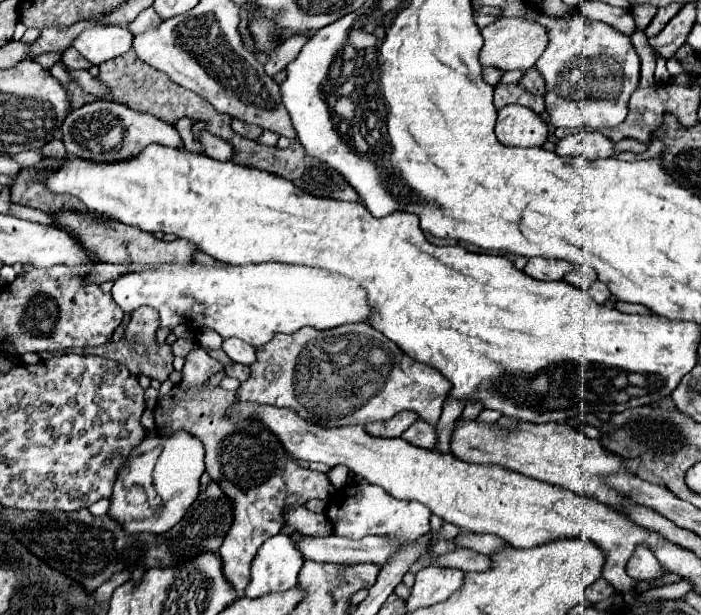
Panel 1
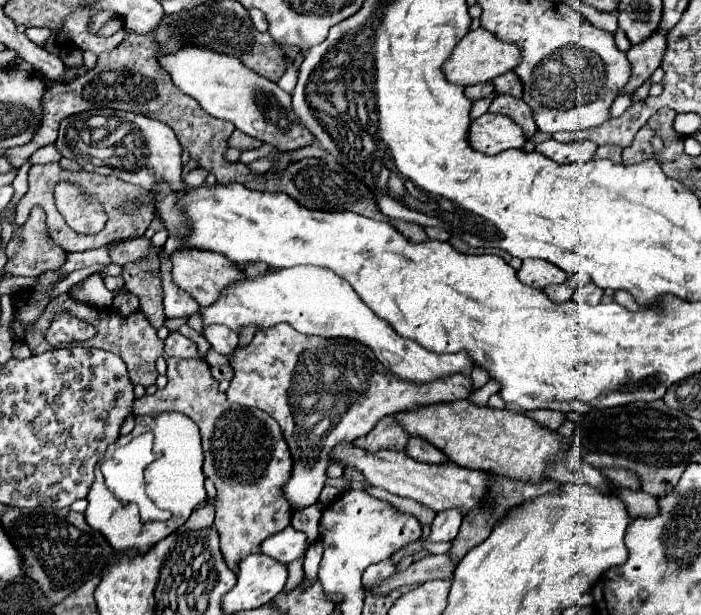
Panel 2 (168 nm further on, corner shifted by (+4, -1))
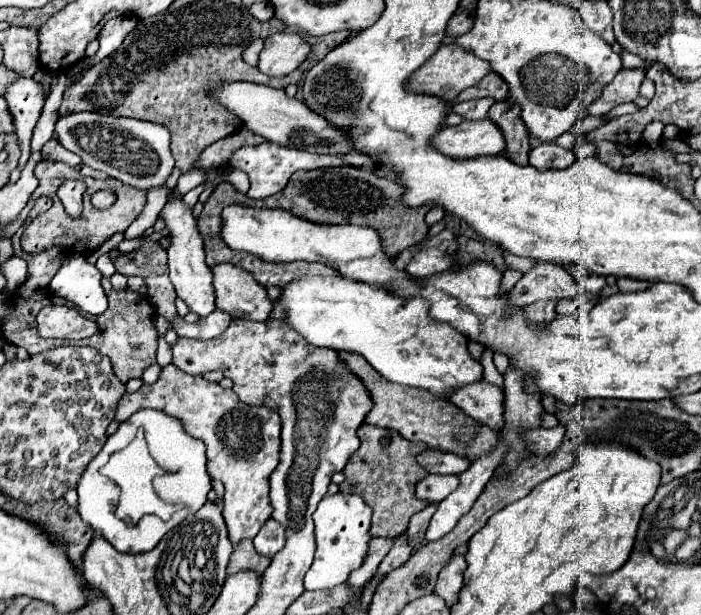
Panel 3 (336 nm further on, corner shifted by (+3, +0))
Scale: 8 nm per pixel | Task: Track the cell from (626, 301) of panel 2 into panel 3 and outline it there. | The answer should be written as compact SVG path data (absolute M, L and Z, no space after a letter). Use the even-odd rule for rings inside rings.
M619 277L617 285L619 285L619 291L643 291L649 287L647 281L637 281L637 279L627 279L627 277Z

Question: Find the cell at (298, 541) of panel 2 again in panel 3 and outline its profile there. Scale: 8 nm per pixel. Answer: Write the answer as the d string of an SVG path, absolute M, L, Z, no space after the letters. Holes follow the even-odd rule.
M269 519L261 531L255 535L253 539L255 543L255 549L261 553L261 555L267 555L267 557L273 557L277 551L281 551L281 547L285 545L285 531L283 527L275 521L275 519Z

